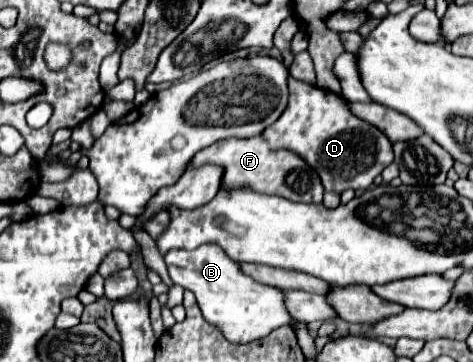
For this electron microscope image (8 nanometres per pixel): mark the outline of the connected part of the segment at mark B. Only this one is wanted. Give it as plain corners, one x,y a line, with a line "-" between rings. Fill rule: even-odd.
210,244
194,250
170,250
164,260
172,282
192,290
206,322
216,326
224,338
234,344
254,342
280,326
292,326
292,322
296,322
284,306
282,290
260,284
252,276
244,274
240,264
228,258
218,246

